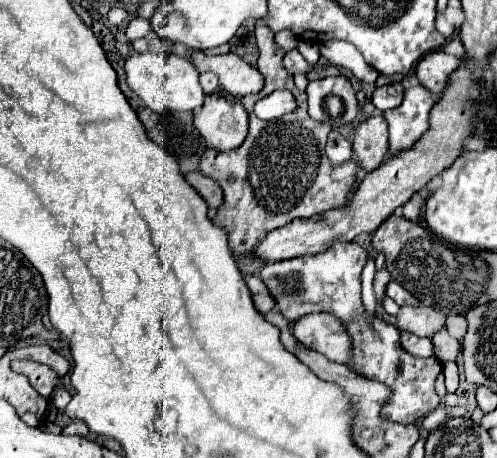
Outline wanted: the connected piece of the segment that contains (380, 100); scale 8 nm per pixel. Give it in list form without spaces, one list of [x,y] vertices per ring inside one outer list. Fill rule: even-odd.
[[[399,82],[397,84],[391,84],[391,86],[375,88],[375,92],[371,96],[371,102],[381,112],[391,110],[391,108],[397,108],[401,104],[401,100],[403,100],[403,86]]]

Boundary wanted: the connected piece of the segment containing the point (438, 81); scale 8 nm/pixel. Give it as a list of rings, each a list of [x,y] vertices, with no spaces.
[[[435,50],[429,52],[415,70],[415,76],[419,78],[419,82],[431,92],[435,94],[435,98],[439,100],[443,90],[449,84],[449,76],[461,66],[459,58],[445,54],[443,50]]]

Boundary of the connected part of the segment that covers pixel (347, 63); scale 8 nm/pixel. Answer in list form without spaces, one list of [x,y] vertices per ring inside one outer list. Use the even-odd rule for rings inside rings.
[[[329,40],[321,44],[321,56],[325,56],[333,66],[341,66],[349,72],[353,72],[353,76],[365,84],[375,84],[379,72],[375,68],[371,68],[361,52],[349,44],[349,42],[341,42],[341,40]]]

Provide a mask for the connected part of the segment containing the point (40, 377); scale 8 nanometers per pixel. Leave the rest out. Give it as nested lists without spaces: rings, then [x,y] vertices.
[[[13,360],[13,370],[25,374],[31,386],[45,398],[49,398],[57,386],[63,386],[63,380],[49,366],[37,364],[33,360]]]

